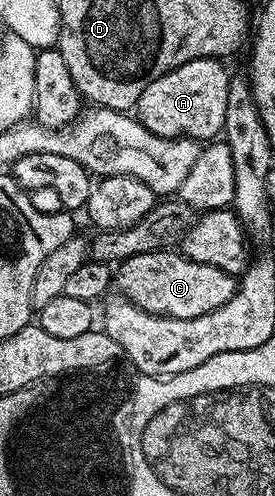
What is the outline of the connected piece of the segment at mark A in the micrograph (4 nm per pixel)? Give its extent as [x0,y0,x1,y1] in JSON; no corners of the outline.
[134,59,230,141]

